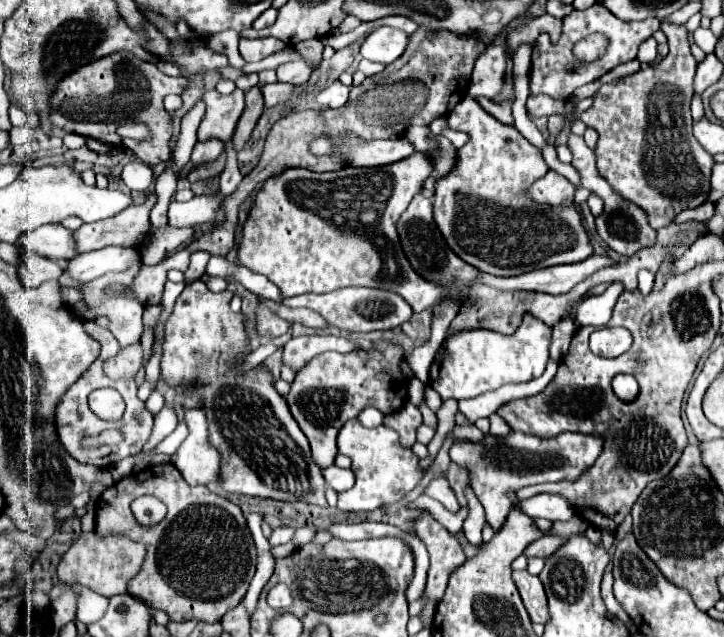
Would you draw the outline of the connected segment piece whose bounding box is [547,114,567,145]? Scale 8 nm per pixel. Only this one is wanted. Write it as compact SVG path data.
M551 115L548 118L548 129L550 132L550 137L547 140L549 144L554 145L556 136L562 131L566 117L563 117L562 115Z

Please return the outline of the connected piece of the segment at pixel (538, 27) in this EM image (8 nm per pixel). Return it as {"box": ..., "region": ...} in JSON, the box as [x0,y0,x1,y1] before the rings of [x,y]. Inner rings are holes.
{"box":[508,13,562,56],"region":[[[545,13],[541,17],[531,17],[531,19],[523,21],[521,25],[517,25],[517,28],[508,34],[508,52],[513,56],[518,47],[521,47],[523,43],[533,47],[535,39],[541,33],[545,33],[545,31],[549,31],[549,35],[553,35],[553,31],[561,33],[562,20]]]}

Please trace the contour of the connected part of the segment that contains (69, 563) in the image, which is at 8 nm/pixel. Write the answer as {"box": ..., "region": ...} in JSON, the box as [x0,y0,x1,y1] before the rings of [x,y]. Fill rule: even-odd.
{"box":[57,531,145,597],"region":[[[83,531],[69,551],[61,557],[57,567],[57,577],[63,583],[81,583],[103,597],[113,597],[125,593],[129,579],[141,571],[145,559],[145,545],[131,541],[127,535],[107,535],[101,537],[95,531]]]}

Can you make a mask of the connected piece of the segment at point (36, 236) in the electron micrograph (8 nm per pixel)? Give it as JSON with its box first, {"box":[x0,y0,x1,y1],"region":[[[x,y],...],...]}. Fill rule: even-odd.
{"box":[19,223,77,259],"region":[[[59,223],[43,225],[19,239],[19,243],[37,255],[49,257],[49,259],[73,259],[77,255],[77,243],[73,239],[73,233],[65,229]]]}

